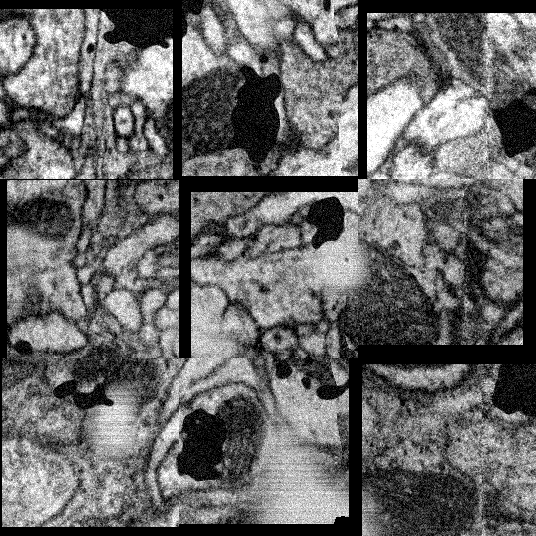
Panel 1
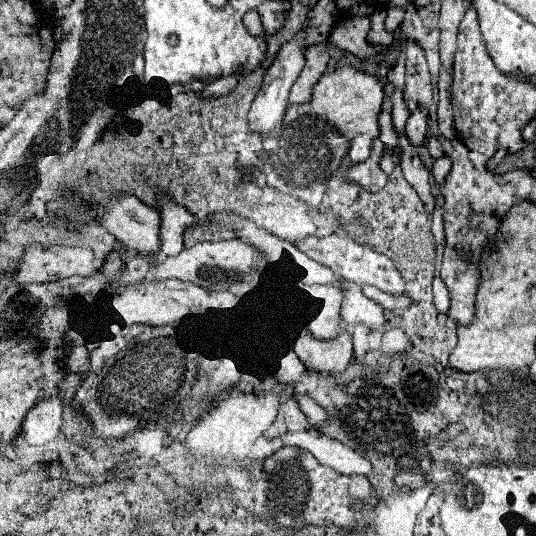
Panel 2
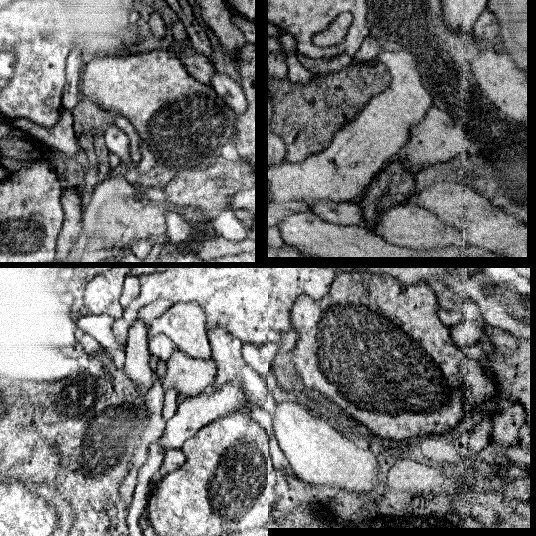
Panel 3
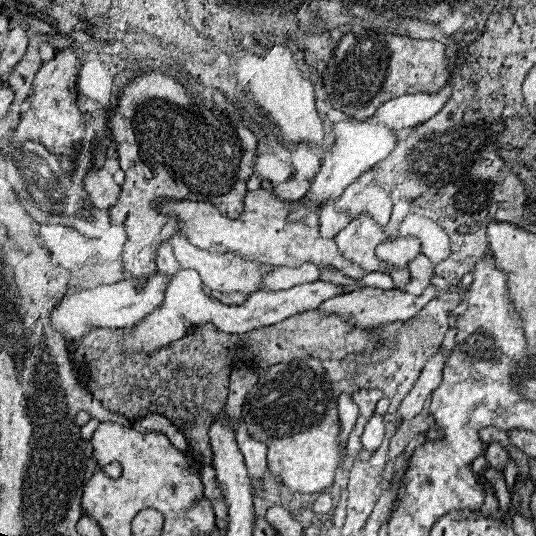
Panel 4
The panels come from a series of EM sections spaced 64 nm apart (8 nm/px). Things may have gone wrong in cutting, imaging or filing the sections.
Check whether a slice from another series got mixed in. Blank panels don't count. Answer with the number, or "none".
none

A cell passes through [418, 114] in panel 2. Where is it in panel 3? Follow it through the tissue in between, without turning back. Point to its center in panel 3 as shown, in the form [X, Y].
[116, 142]

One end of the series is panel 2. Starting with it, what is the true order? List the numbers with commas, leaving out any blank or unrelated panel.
2, 4, 1, 3

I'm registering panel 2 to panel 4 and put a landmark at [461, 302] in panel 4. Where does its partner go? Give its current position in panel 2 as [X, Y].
[442, 288]

